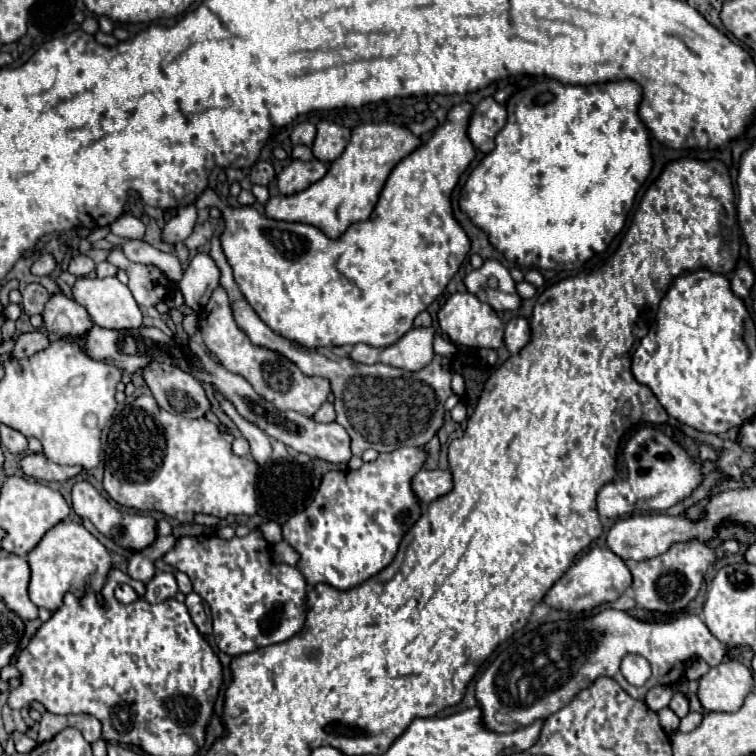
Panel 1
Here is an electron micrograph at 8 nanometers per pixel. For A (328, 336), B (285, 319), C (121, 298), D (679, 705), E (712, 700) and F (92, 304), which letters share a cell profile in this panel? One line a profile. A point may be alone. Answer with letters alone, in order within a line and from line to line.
A B
C F
D
E

